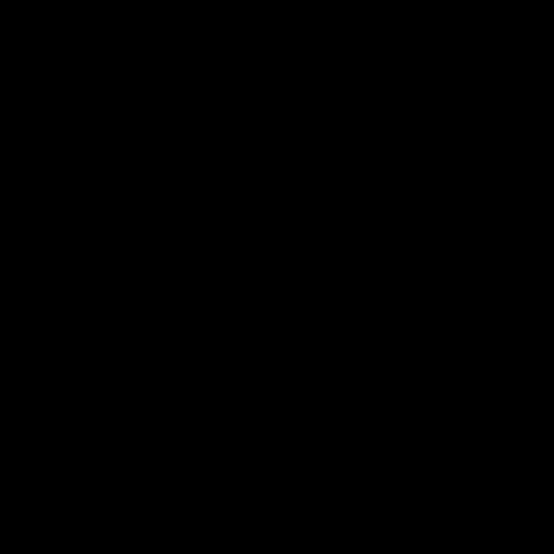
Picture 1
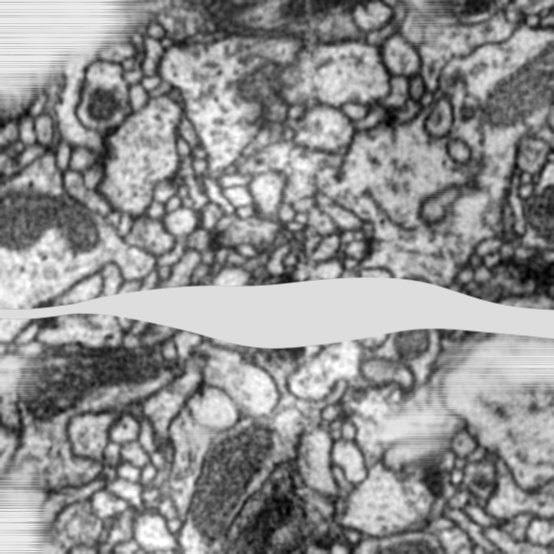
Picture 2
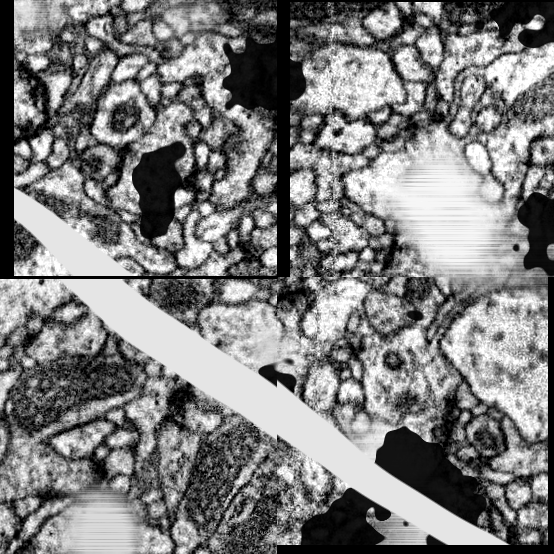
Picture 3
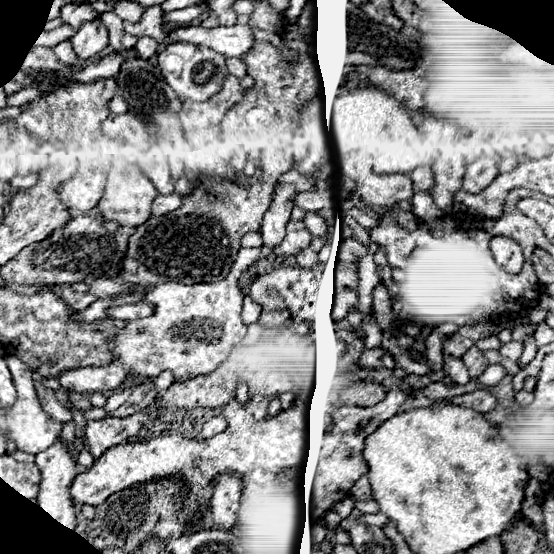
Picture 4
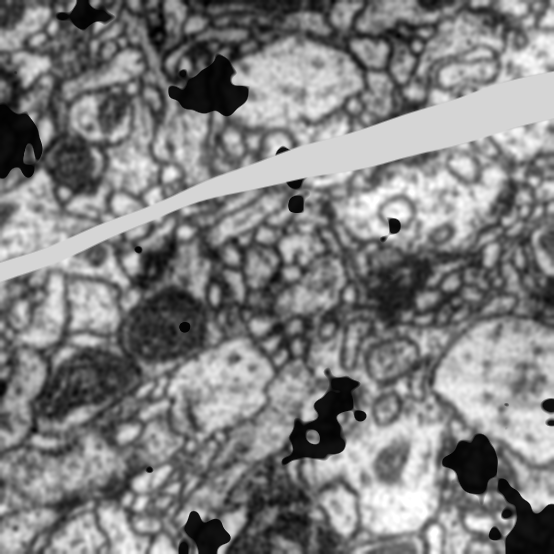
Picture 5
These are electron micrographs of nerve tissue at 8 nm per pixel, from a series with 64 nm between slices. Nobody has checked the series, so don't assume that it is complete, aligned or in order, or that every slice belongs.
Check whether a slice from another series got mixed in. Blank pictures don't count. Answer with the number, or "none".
none

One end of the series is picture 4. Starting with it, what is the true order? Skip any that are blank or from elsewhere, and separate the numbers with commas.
4, 5, 3, 2

